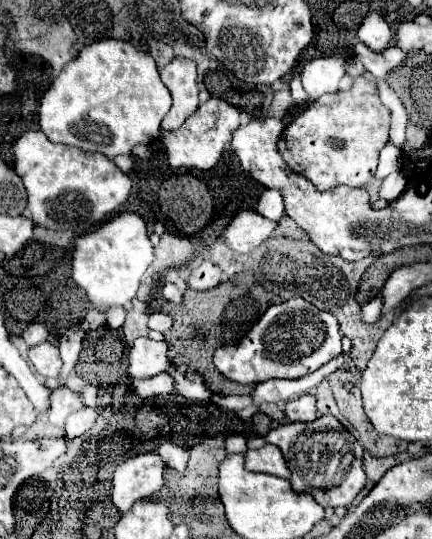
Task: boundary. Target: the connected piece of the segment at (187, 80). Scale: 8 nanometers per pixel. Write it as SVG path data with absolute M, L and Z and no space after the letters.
M174 59L160 71L160 77L172 95L172 109L164 117L160 129L174 131L198 109L196 63L190 59Z

